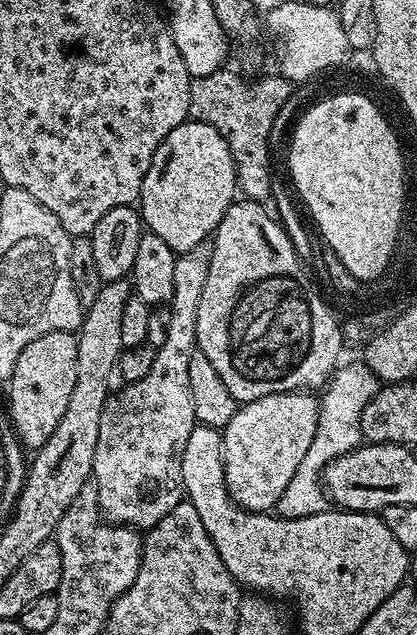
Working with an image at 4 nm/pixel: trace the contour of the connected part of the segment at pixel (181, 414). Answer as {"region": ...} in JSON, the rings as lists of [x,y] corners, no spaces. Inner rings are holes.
{"region":[[[208,241],[200,242],[195,248],[191,248],[191,252],[180,255],[175,264],[175,292],[173,293],[173,301],[171,303],[171,324],[167,328],[167,340],[163,340],[163,344],[156,347],[157,355],[151,364],[151,372],[147,372],[147,376],[143,376],[143,380],[135,380],[128,384],[122,385],[121,391],[110,393],[109,398],[105,402],[103,408],[103,416],[99,416],[99,440],[95,444],[95,464],[93,465],[92,485],[97,491],[97,505],[101,508],[101,513],[105,515],[108,521],[118,526],[131,526],[138,531],[148,531],[149,527],[155,525],[159,520],[163,520],[163,516],[167,516],[167,512],[171,512],[171,508],[175,508],[175,504],[179,504],[183,500],[183,491],[181,481],[183,480],[183,448],[187,445],[187,440],[191,436],[191,428],[198,425],[195,416],[195,408],[191,404],[191,387],[187,380],[187,367],[193,351],[197,349],[197,313],[199,312],[199,296],[203,296],[203,284],[207,284],[207,272],[209,271],[209,261],[213,255],[212,245]]]}

